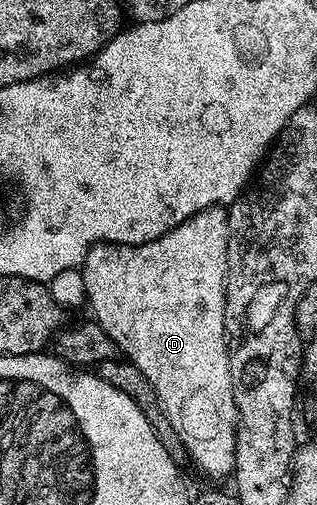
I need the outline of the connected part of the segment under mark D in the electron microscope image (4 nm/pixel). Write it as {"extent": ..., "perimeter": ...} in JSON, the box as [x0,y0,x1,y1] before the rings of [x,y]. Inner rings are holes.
{"extent":[82,207,236,480],"perimeter":[[[223,207],[207,208],[194,214],[186,222],[182,222],[174,230],[162,234],[154,242],[145,244],[95,244],[86,254],[82,265],[85,280],[87,307],[92,307],[91,319],[100,325],[100,329],[116,343],[117,349],[126,357],[128,363],[138,366],[138,370],[158,394],[158,402],[162,410],[166,410],[166,418],[170,418],[170,426],[178,434],[187,459],[193,460],[212,480],[220,480],[223,476],[231,477],[236,470],[236,403],[230,378],[230,358],[228,357],[228,334],[224,330],[224,311],[226,310],[226,286],[228,285],[228,213]]]}

